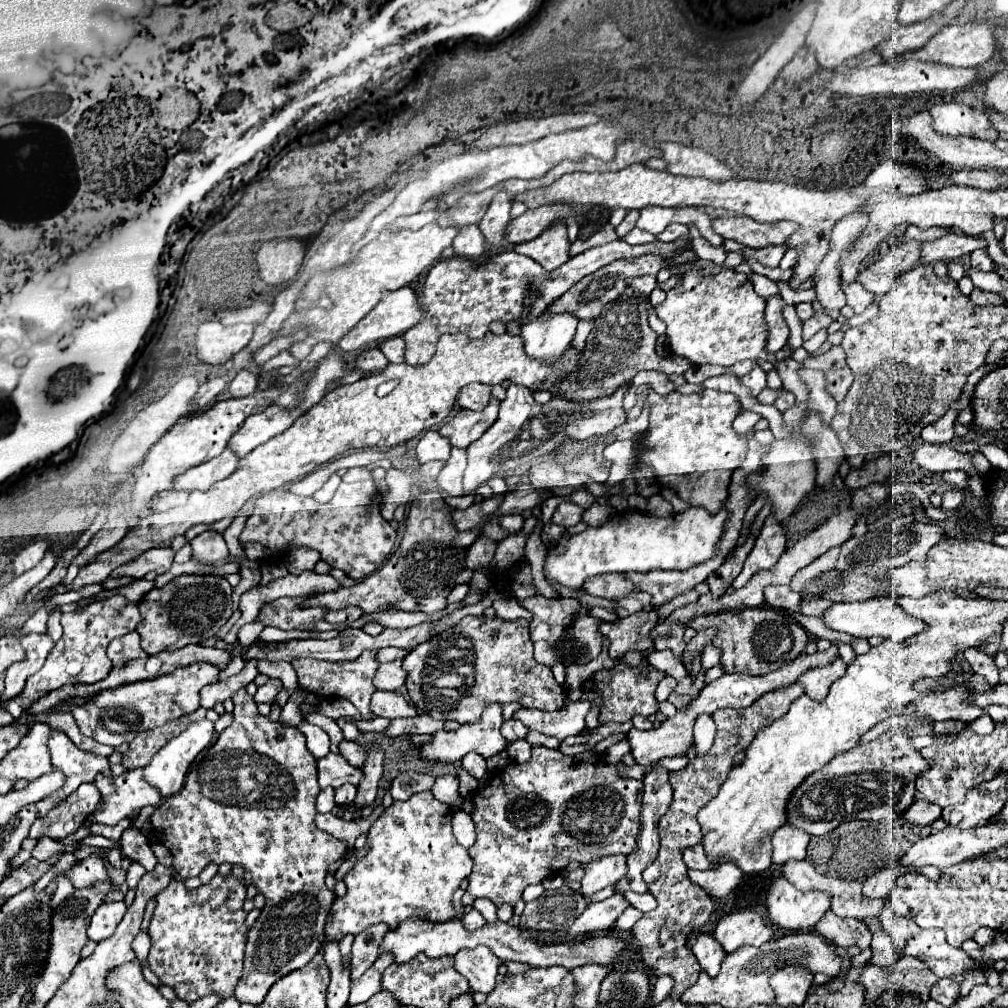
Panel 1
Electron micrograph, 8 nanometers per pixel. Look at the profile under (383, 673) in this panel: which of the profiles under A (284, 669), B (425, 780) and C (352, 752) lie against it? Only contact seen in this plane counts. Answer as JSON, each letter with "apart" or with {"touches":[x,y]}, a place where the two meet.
{"A":"apart","B":"apart","C":"apart"}

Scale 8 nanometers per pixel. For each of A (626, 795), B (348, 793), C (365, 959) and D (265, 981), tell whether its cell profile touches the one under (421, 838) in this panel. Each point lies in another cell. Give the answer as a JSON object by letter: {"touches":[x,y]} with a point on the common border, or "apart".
{"A":{"touches":[472,861]},"B":"apart","C":{"touches":[374,924]},"D":{"touches":[327,918]}}

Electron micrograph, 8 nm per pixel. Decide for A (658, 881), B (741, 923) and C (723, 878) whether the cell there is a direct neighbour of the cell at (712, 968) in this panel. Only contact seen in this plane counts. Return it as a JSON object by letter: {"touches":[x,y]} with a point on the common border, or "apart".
{"A":{"touches":[692,950]},"B":{"touches":[719,943]},"C":"apart"}

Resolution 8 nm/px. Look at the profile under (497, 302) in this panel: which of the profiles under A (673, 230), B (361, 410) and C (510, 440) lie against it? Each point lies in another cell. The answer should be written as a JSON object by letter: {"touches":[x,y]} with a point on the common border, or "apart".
{"A":{"touches":[671,241]},"B":{"touches":[437,341]},"C":"apart"}

